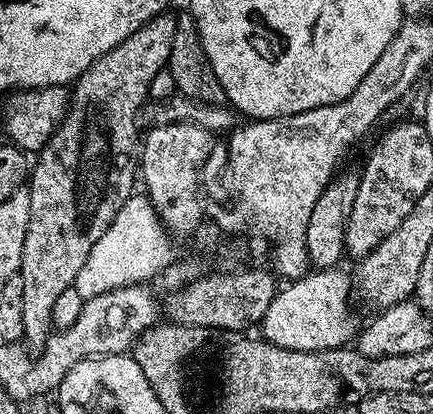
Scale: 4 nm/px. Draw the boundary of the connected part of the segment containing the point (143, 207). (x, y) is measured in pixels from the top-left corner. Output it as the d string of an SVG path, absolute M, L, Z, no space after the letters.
M134 193L123 208L111 220L107 232L95 240L95 248L91 248L91 256L87 256L87 264L79 268L79 276L74 280L73 287L79 292L81 298L88 298L94 294L111 292L115 288L136 286L148 283L157 273L168 271L174 265L173 258L174 239L171 237L161 217L149 203L144 193Z

